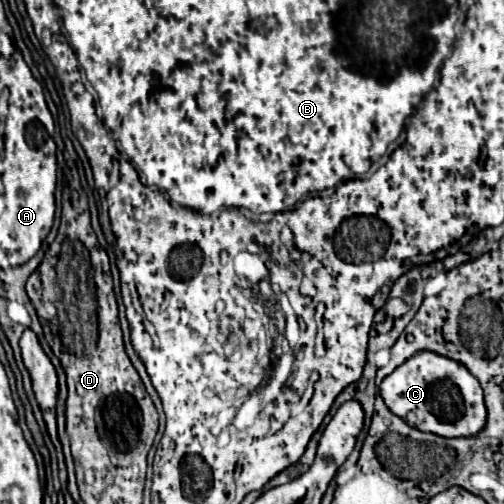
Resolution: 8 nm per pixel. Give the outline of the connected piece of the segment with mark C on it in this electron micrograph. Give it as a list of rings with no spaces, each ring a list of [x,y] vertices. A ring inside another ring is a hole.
[[[416,353],[380,385],[388,409],[408,425],[440,437],[476,437],[486,425],[486,405],[478,379],[452,359],[436,353]]]

